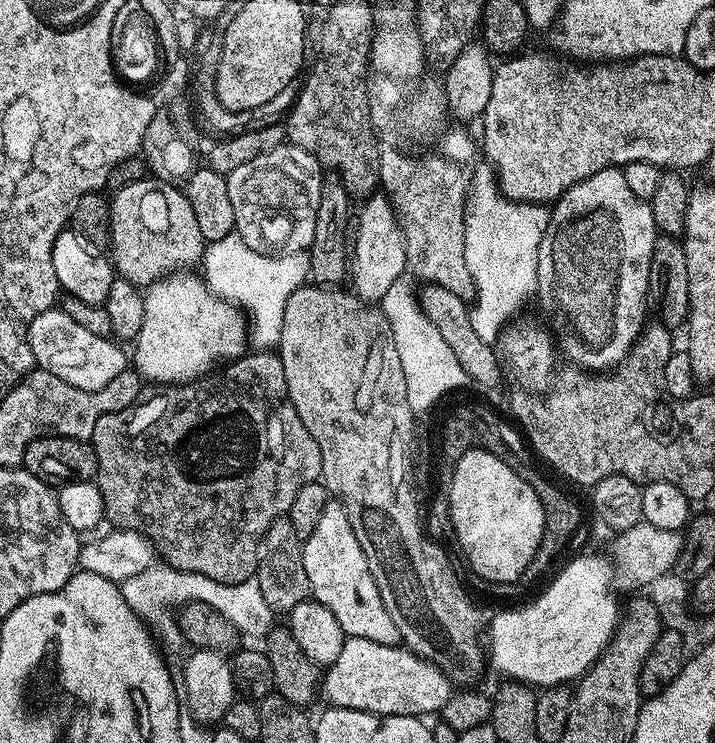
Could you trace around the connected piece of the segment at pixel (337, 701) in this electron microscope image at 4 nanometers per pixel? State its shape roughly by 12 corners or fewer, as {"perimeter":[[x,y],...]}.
{"perimeter":[[347,637],[322,676],[334,708],[428,718],[449,673],[407,646]]}

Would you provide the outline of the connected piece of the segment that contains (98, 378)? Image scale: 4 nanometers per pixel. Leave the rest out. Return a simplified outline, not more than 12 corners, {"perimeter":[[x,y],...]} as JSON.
{"perimeter":[[56,306],[30,322],[37,369],[102,390],[130,364]]}

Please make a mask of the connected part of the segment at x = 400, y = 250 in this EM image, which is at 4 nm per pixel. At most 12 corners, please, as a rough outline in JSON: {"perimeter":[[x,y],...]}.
{"perimeter":[[387,195],[361,204],[350,244],[350,288],[379,302],[408,267]]}

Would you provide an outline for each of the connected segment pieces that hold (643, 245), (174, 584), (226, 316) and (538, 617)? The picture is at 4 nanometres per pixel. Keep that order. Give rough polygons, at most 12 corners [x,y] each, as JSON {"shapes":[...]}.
{"shapes":[[[616,166],[551,205],[534,296],[583,369],[638,339],[657,235]],[[153,564],[119,585],[148,624],[192,601],[245,637],[267,637],[276,614],[255,577],[226,584]],[[184,270],[144,292],[134,364],[156,386],[240,359],[245,315]],[[607,555],[576,556],[486,624],[486,656],[536,690],[579,681],[622,619]]]}

